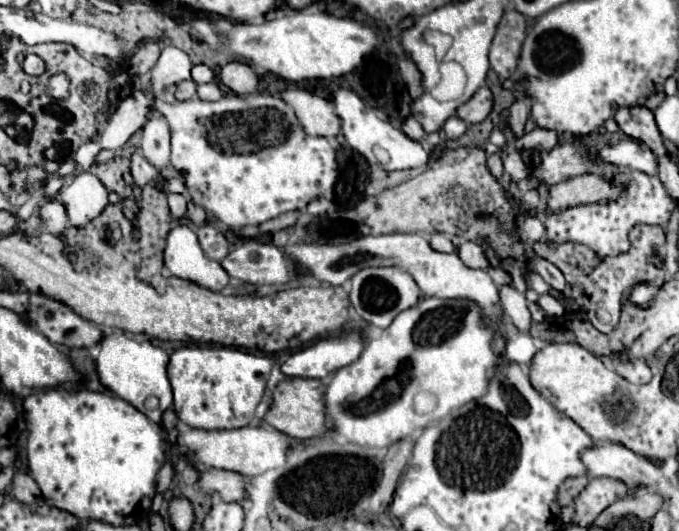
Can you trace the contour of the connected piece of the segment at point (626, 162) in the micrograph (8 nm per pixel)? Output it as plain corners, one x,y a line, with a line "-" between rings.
622,140
618,144
604,146
598,150
596,160
602,160
604,164
620,166
620,168
642,170
646,174
656,172
656,156
644,142
638,142
638,140

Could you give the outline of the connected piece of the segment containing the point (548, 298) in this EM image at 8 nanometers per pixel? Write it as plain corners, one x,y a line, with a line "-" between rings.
549,294
541,295
538,304
548,317
562,317
566,313
563,304

